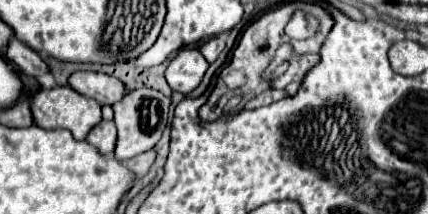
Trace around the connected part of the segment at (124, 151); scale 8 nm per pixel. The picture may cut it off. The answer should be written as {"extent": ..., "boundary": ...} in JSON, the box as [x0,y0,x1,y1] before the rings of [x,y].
{"extent":[113,87,171,161],"boundary":[[[137,87],[137,89],[125,91],[125,97],[113,105],[115,125],[117,125],[117,145],[113,155],[119,161],[127,161],[139,153],[153,149],[167,125],[169,105],[171,105],[171,99],[151,87]]]}

